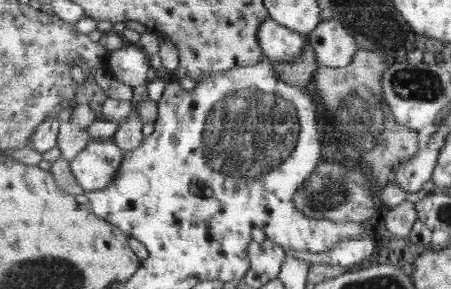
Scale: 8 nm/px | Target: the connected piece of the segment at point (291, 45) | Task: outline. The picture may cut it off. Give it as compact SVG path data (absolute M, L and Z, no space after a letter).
M271 17L260 25L258 40L265 57L274 64L294 62L302 56L306 44L305 35L281 25Z

